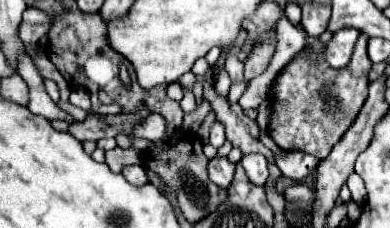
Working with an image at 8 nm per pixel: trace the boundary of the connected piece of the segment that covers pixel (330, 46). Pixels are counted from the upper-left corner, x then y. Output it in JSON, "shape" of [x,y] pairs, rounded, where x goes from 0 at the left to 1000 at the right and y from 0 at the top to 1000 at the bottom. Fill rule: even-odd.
{"shape":[[[900,118],[869,127],[854,145],[854,162],[838,189],[838,206],[828,215],[828,232],[808,241],[803,259],[813,268],[823,250],[844,294],[874,303],[900,268],[900,232],[905,232],[905,197],[910,197],[915,162],[921,162],[915,127],[900,127]]]}

